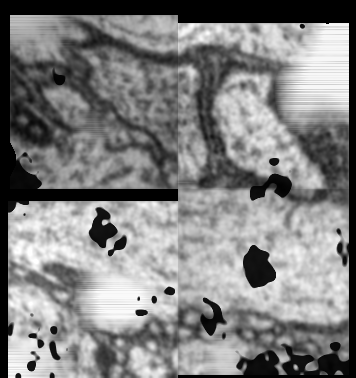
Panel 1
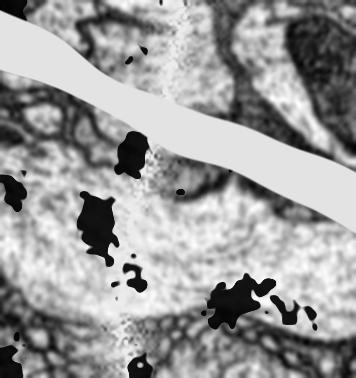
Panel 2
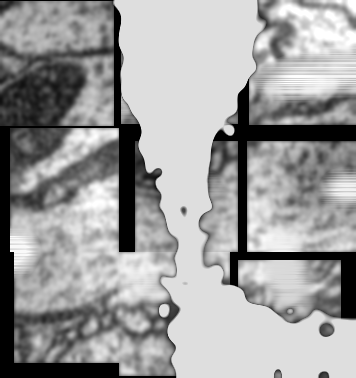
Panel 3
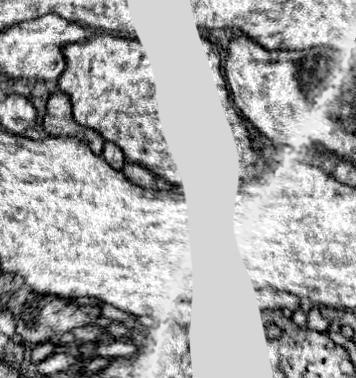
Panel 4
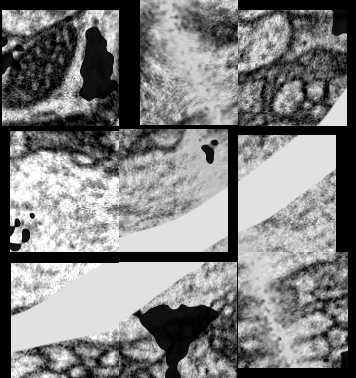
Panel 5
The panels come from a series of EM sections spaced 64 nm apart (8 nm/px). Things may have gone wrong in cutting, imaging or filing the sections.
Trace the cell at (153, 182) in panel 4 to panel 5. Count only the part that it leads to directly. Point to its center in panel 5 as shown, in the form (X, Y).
(165, 138)

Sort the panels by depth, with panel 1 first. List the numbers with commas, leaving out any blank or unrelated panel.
1, 2, 3, 4, 5

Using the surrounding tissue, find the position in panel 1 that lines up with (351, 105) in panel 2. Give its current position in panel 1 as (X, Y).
(340, 136)

